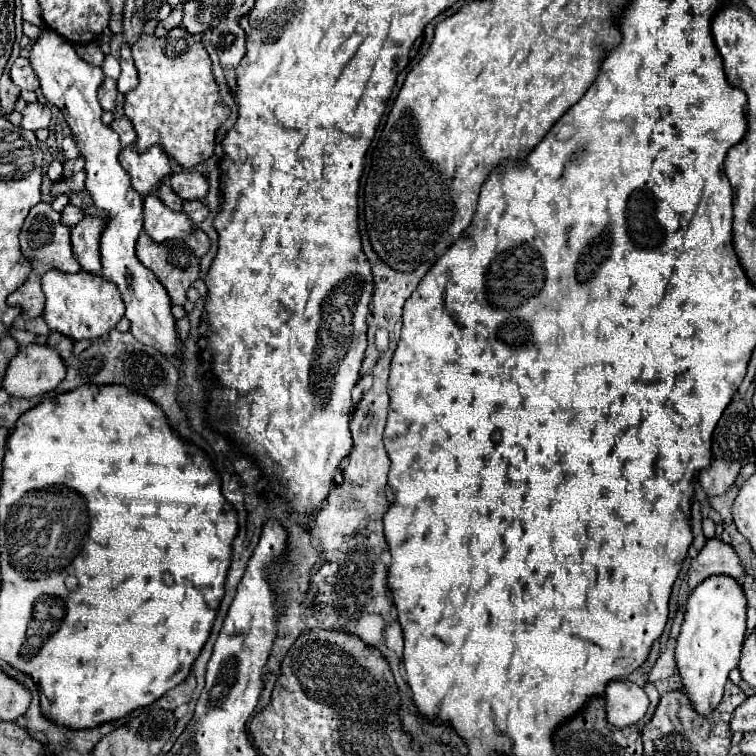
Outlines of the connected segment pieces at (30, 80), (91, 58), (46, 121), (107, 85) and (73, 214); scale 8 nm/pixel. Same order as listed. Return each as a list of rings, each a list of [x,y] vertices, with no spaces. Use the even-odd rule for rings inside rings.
[[[18,57],[14,61],[14,65],[10,69],[10,79],[20,89],[28,89],[28,91],[38,91],[40,89],[38,77],[36,77],[36,73],[30,67],[28,57]]]
[[[88,43],[88,45],[74,45],[76,47],[76,51],[78,51],[78,55],[84,59],[84,61],[88,61],[88,63],[92,63],[92,65],[102,65],[104,63],[104,53],[100,51],[100,47],[96,45],[96,43]]]
[[[36,101],[36,103],[28,103],[26,109],[22,111],[24,119],[22,119],[22,127],[24,129],[30,129],[30,131],[38,131],[38,129],[44,129],[50,125],[50,117],[52,117],[52,111],[48,105]]]
[[[106,77],[106,79],[104,79],[104,85],[102,85],[100,91],[98,91],[98,99],[100,99],[100,105],[102,105],[104,111],[114,113],[114,109],[116,109],[116,95],[118,95],[118,91],[116,91],[116,81]]]
[[[68,205],[64,211],[62,211],[62,223],[68,225],[68,227],[74,227],[76,223],[80,223],[84,219],[84,211],[80,207],[74,207],[74,205]]]

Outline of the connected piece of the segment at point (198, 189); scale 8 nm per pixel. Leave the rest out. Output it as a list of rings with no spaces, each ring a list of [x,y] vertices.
[[[174,173],[170,177],[172,189],[182,197],[182,199],[198,199],[202,201],[208,195],[208,179],[202,173]]]

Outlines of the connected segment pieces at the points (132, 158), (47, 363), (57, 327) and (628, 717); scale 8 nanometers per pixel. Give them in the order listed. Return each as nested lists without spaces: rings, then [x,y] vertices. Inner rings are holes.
[[[136,145],[124,147],[120,153],[120,163],[124,171],[130,175],[132,187],[142,195],[150,195],[156,191],[160,181],[170,173],[170,157],[160,147],[152,147],[144,153],[136,149]]]
[[[28,345],[20,347],[20,351],[12,357],[6,377],[4,389],[12,397],[36,397],[56,389],[66,377],[66,367],[60,355],[48,345]]]
[[[50,269],[42,277],[42,289],[46,293],[44,319],[52,331],[60,331],[74,341],[80,339],[98,339],[106,335],[116,323],[124,317],[124,303],[114,283],[88,273],[60,273],[58,269]]]
[[[610,681],[606,691],[606,717],[616,727],[638,723],[648,709],[648,695],[632,681]]]

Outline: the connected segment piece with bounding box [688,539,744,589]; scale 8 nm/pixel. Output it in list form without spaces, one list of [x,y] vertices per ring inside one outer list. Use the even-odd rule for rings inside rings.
[[[708,539],[704,549],[696,555],[696,559],[692,559],[692,565],[688,569],[690,589],[694,589],[700,581],[716,573],[740,579],[744,575],[744,569],[730,545],[722,543],[720,539]]]

